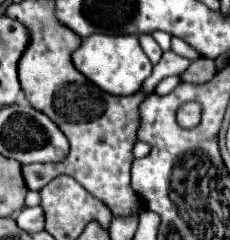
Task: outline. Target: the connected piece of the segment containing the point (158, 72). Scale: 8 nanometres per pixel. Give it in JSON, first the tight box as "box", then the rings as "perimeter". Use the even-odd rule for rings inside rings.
{"box":[140,50,190,94],"perimeter":[[[170,50],[170,52],[164,52],[162,60],[154,66],[150,78],[142,84],[140,92],[142,92],[142,94],[152,94],[154,88],[156,88],[156,84],[158,84],[162,78],[166,78],[166,76],[180,76],[188,66],[190,66],[190,60],[186,60],[186,58],[178,56],[178,54],[174,54],[172,50]]]}

